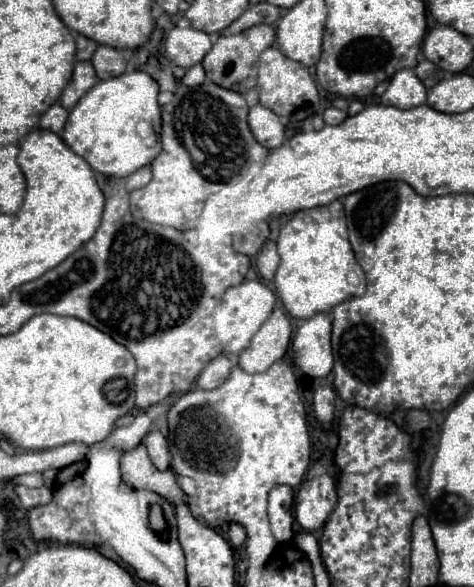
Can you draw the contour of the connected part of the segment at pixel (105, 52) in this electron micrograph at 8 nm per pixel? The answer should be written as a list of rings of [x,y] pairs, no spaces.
[[[98,45],[92,57],[92,65],[96,69],[98,79],[110,79],[110,77],[122,75],[128,69],[128,63],[124,61],[122,51],[108,45]]]

